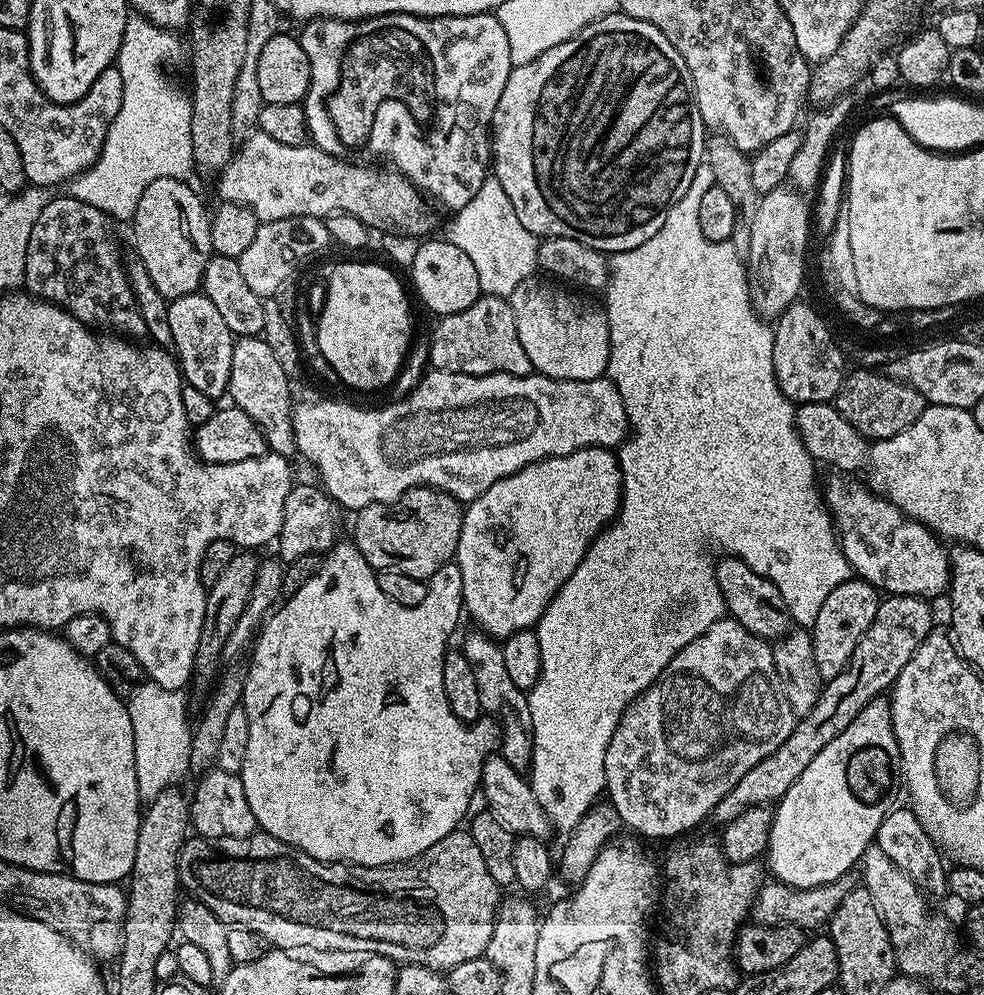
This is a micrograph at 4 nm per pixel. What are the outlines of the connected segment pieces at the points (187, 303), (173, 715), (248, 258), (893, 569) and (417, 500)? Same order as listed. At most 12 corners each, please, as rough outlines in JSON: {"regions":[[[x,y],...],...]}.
{"regions":[[[197,290],[168,305],[185,384],[213,402],[237,337]],[[181,690],[127,693],[134,774],[151,802],[190,768]],[[319,216],[261,222],[238,257],[246,286],[272,298],[330,244]],[[832,474],[822,499],[859,579],[884,594],[943,597],[941,537]],[[416,487],[357,511],[376,571],[431,579],[455,555],[463,505]]]}

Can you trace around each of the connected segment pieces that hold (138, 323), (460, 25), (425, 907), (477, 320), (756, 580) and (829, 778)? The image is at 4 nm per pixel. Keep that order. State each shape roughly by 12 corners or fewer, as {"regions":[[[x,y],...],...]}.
{"regions":[[[42,206],[22,284],[83,324],[145,335],[112,217]],[[492,12],[317,18],[306,136],[441,209],[490,176]],[[255,831],[181,889],[280,950],[447,970],[502,899],[471,831],[395,866]],[[503,295],[441,316],[429,365],[531,376]],[[737,556],[716,564],[727,615],[775,642],[794,621],[778,586]],[[889,697],[775,805],[767,871],[847,877],[901,795]]]}

